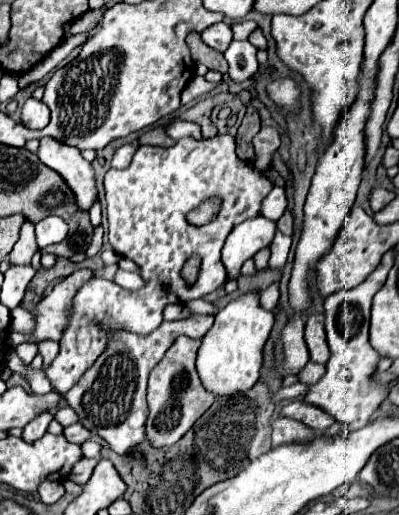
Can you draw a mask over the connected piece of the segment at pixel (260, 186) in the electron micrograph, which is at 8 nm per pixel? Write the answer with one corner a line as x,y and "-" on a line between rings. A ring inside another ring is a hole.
231,135
211,139
183,137
167,149
141,145
127,169
109,169
105,175
109,243
115,253
141,265
147,285
141,291
127,291
112,280
93,277
79,289
73,299
73,317
59,341
59,355
45,367
53,389
61,395
69,391
105,349
113,329
149,333
163,321
161,313
167,303
185,303
221,287
227,279
227,269
221,261
227,235
235,225
259,213
259,205
271,189
273,183
259,169
237,157
-
209,199
219,199
221,211
205,225
191,225
187,213
-
191,255
201,259
193,285
181,275
-
81,327
89,327
89,331
79,331

